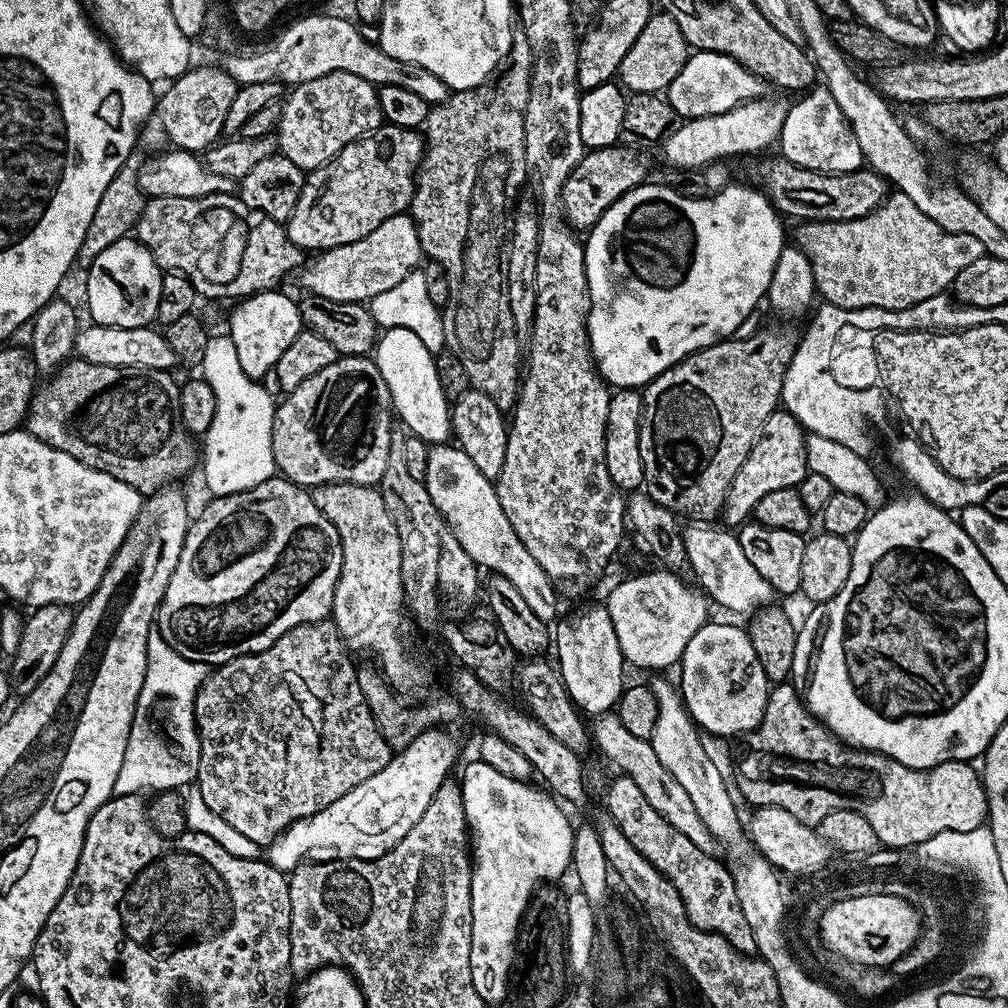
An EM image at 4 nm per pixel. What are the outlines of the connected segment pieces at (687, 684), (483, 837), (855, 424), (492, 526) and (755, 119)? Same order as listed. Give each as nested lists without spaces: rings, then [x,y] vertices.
[[[709,622],[701,626],[698,634],[686,642],[684,655],[678,661],[679,668],[680,698],[697,729],[727,738],[740,738],[760,725],[770,681],[741,625],[739,628],[736,624]]]
[[[472,758],[465,766],[458,783],[468,820],[472,859],[470,978],[478,998],[492,1006],[508,996],[512,959],[518,956],[518,937],[528,904],[537,892],[551,885],[551,880],[572,868],[574,824],[556,805],[557,797],[551,791],[510,778],[478,758]]]
[[[944,294],[926,298],[926,302],[918,302],[897,312],[885,308],[839,308],[827,302],[821,303],[821,308],[817,307],[811,313],[812,321],[809,322],[808,329],[803,329],[800,344],[784,375],[780,391],[783,407],[811,435],[842,442],[842,446],[850,446],[850,450],[855,452],[864,450],[868,444],[864,437],[868,432],[868,423],[875,416],[883,414],[886,401],[878,398],[876,392],[848,392],[845,388],[832,384],[832,379],[828,376],[828,344],[832,344],[832,336],[836,336],[844,320],[860,324],[864,328],[915,328],[937,332],[1001,323],[999,311],[953,302],[951,299],[948,301],[948,298]]]
[[[435,443],[427,454],[423,484],[443,521],[477,567],[506,577],[540,621],[553,623],[560,612],[557,587],[514,532],[498,501],[495,483],[478,470],[470,456],[457,445]]]
[[[761,98],[739,104],[734,106],[734,110],[726,110],[726,114],[710,114],[709,116],[694,116],[685,119],[678,126],[678,130],[674,130],[674,134],[670,134],[662,142],[664,156],[672,163],[669,165],[676,170],[700,170],[707,165],[728,158],[724,156],[744,156],[747,152],[760,152],[763,148],[770,147],[771,144],[773,147],[779,141],[782,122],[786,122],[789,105],[783,104],[780,100],[768,99]]]

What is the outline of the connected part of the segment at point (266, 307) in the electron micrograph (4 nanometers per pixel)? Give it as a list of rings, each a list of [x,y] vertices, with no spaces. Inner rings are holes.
[[[277,289],[245,297],[230,318],[228,335],[234,342],[238,362],[250,379],[263,381],[274,369],[283,350],[304,330],[299,303]]]

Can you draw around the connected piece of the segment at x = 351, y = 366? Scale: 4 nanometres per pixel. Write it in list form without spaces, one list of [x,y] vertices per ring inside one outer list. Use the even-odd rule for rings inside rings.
[[[340,356],[330,366],[326,366],[326,370],[318,370],[318,374],[314,374],[314,378],[306,378],[306,382],[302,382],[302,386],[298,386],[298,390],[287,393],[283,399],[284,401],[279,401],[276,404],[276,417],[272,427],[272,449],[274,450],[276,467],[287,479],[291,480],[293,484],[301,486],[337,484],[338,482],[379,485],[385,473],[386,462],[389,461],[391,434],[394,431],[394,425],[392,425],[394,411],[390,390],[387,389],[386,382],[383,381],[382,374],[379,373],[379,368],[372,358],[368,356]]]

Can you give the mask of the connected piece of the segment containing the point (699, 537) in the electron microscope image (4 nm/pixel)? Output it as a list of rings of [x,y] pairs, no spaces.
[[[692,524],[688,527],[683,531],[683,544],[686,546],[689,569],[700,582],[701,591],[715,605],[717,603],[736,614],[748,616],[775,601],[776,593],[751,565],[739,537],[733,531],[712,528],[716,526],[708,524]]]

